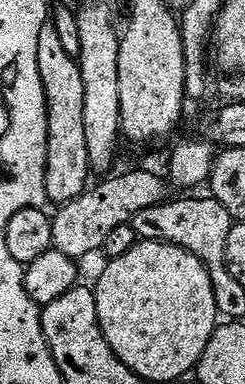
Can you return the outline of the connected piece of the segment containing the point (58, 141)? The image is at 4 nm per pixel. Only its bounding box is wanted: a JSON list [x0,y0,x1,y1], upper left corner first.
[36,22,92,205]

